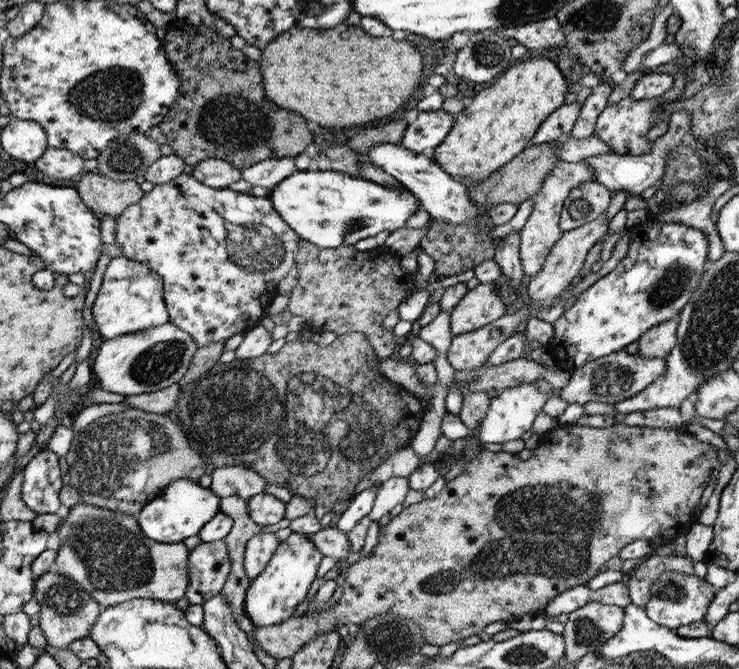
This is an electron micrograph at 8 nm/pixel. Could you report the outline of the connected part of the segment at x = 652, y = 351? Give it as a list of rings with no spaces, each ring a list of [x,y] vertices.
[[[676,318],[660,322],[658,326],[646,330],[638,339],[638,356],[644,358],[666,358],[671,348],[676,346]]]

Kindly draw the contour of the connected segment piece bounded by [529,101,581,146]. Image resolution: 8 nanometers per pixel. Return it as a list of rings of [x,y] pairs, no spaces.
[[[576,101],[572,104],[564,104],[552,112],[550,116],[540,125],[530,145],[552,142],[559,137],[570,134],[578,115],[580,114],[581,104]]]

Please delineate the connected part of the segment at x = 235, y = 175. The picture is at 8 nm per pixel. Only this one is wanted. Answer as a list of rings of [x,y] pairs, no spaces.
[[[207,159],[195,167],[192,175],[215,189],[228,188],[233,182],[242,179],[241,170],[228,161]]]

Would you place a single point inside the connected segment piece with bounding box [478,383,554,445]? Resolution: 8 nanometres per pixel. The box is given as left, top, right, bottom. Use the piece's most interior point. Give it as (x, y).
(511, 413)

